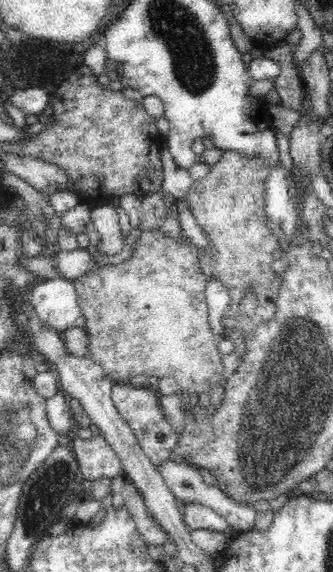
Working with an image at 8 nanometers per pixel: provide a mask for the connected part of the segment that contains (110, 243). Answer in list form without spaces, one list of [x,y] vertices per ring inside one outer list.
[[[108,203],[98,205],[90,211],[91,221],[100,234],[100,242],[96,249],[104,255],[118,255],[124,247],[122,239],[122,227],[118,220],[118,211],[116,207]]]

